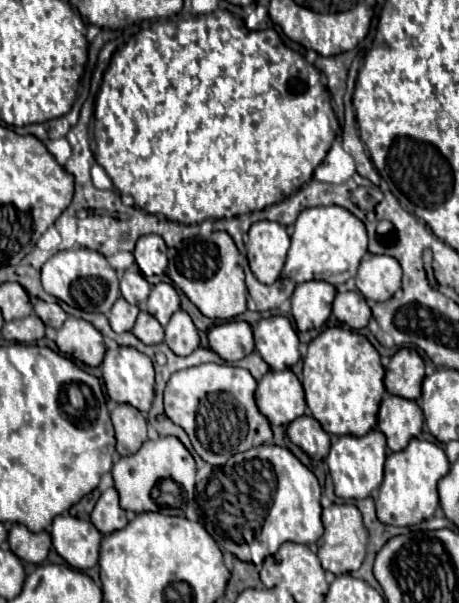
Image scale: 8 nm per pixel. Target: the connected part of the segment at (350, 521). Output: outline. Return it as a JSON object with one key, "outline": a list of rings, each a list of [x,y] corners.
{"outline":[[[330,505],[322,511],[322,523],[324,523],[324,535],[318,541],[318,559],[326,571],[332,571],[334,575],[352,573],[360,569],[364,555],[366,555],[366,541],[368,531],[362,525],[362,515],[356,505]]]}

